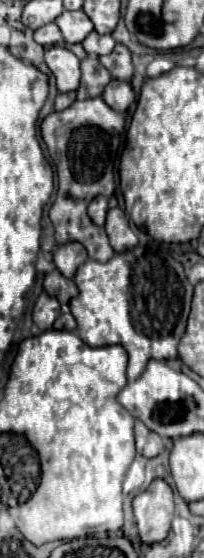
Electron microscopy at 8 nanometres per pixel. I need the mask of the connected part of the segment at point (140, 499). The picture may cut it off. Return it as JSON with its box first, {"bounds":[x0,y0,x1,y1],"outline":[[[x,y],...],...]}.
{"bounds":[132,480,174,542],"outline":[[[154,480],[148,490],[140,492],[134,498],[132,506],[142,542],[162,542],[168,536],[174,518],[172,488],[164,480]]]}

